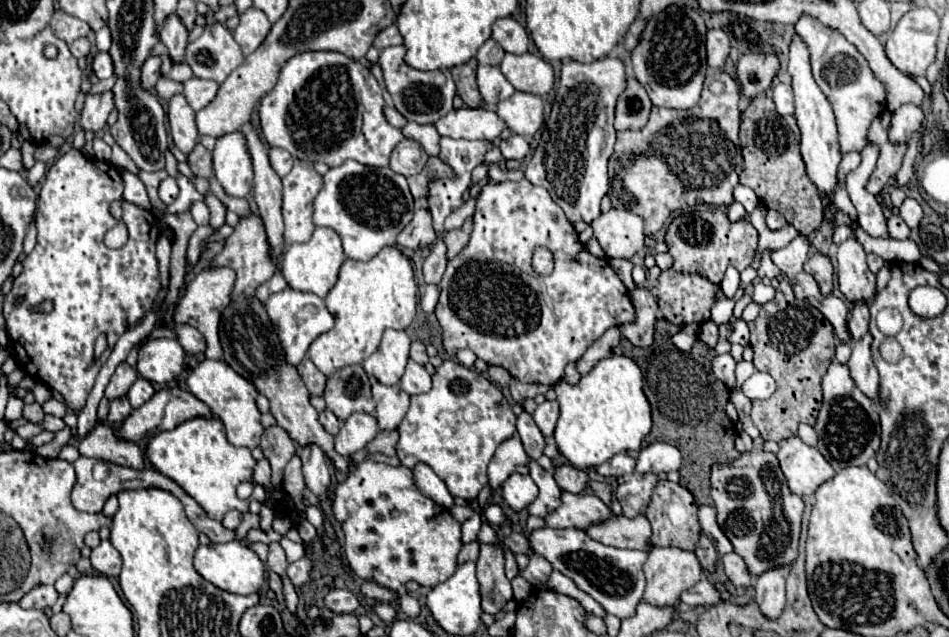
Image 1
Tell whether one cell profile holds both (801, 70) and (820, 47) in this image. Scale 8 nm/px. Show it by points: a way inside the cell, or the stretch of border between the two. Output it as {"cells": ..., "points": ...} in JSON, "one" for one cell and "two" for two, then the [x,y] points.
{"cells":"two","points":[[794,32],[797,32],[809,46],[812,74],[819,89],[821,89],[823,95],[829,100],[830,106],[833,108],[838,129],[838,141]]}

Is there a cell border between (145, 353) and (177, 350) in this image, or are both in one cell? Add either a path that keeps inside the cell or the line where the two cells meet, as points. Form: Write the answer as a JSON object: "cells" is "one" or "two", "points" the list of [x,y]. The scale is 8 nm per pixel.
{"cells":"one","points":[[160,349]]}

